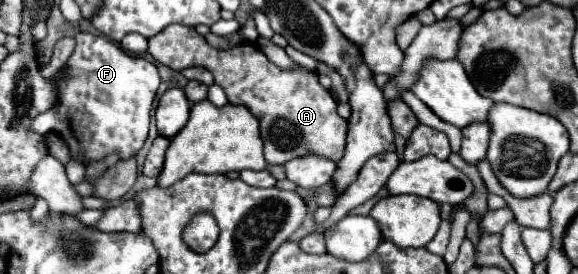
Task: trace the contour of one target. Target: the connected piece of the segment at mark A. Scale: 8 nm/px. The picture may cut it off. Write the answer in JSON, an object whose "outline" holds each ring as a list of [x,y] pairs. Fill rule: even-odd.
{"outline":[[[171,24],[163,32],[159,32],[159,36],[151,38],[149,40],[149,54],[159,64],[169,66],[171,70],[185,70],[187,66],[209,68],[215,76],[215,84],[219,84],[225,90],[227,100],[231,104],[247,106],[249,112],[259,118],[267,164],[285,164],[285,162],[289,162],[297,156],[305,156],[305,154],[327,156],[335,162],[339,158],[343,158],[345,138],[347,138],[347,122],[337,114],[335,98],[331,96],[331,92],[327,88],[323,88],[317,82],[315,72],[311,72],[307,68],[301,68],[297,72],[285,72],[285,70],[277,68],[273,62],[269,62],[269,58],[255,44],[239,44],[231,50],[217,50],[217,48],[209,46],[207,40],[195,28],[183,26],[183,24]]]}

